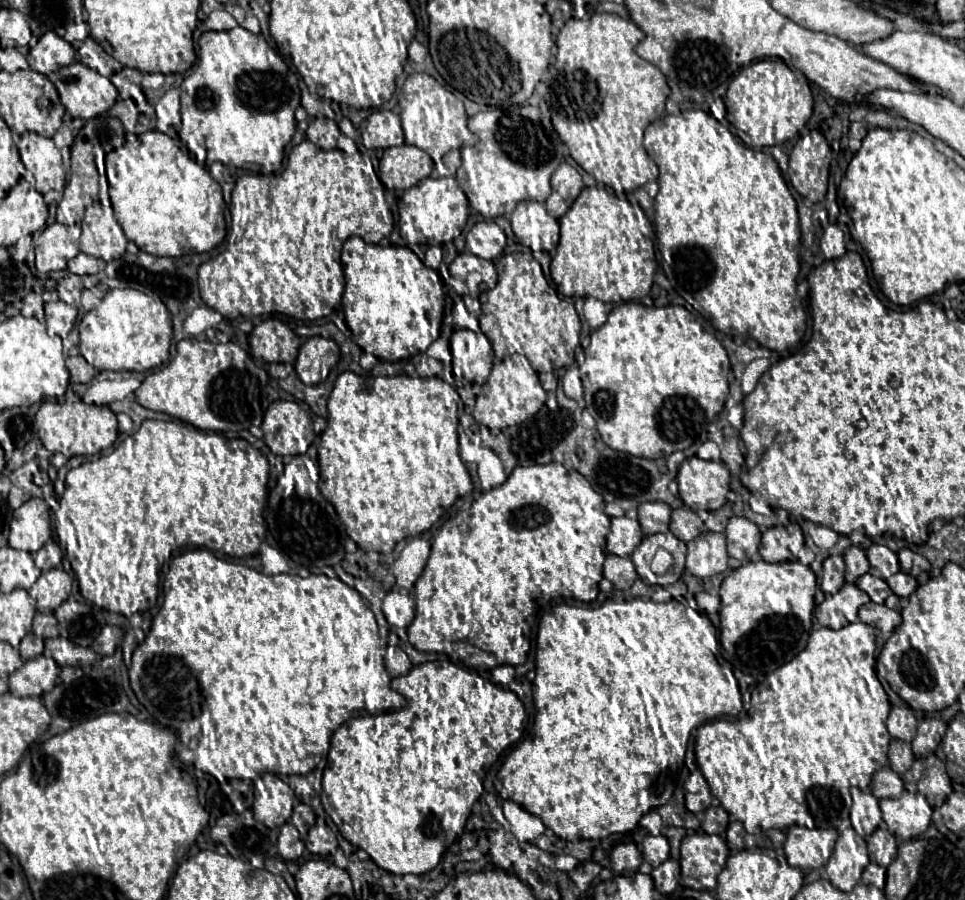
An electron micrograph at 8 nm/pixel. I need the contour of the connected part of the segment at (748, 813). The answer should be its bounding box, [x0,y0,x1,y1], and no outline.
[694,621,891,835]

